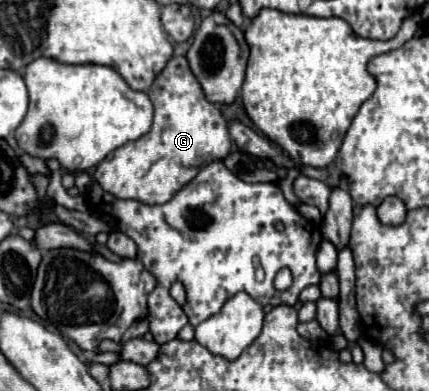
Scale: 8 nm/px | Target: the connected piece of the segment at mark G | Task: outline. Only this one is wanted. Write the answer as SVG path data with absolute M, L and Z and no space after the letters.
M185 56L171 58L165 68L159 72L159 76L153 80L151 88L147 90L153 106L155 106L155 118L151 132L143 138L129 142L115 152L111 152L95 170L95 180L101 184L101 188L117 198L133 198L143 204L165 204L173 198L173 194L185 186L189 180L195 178L195 174L215 160L225 160L225 156L231 150L231 136L225 128L225 118L219 112L219 106L209 102L203 94L201 84L193 76L189 62Z

